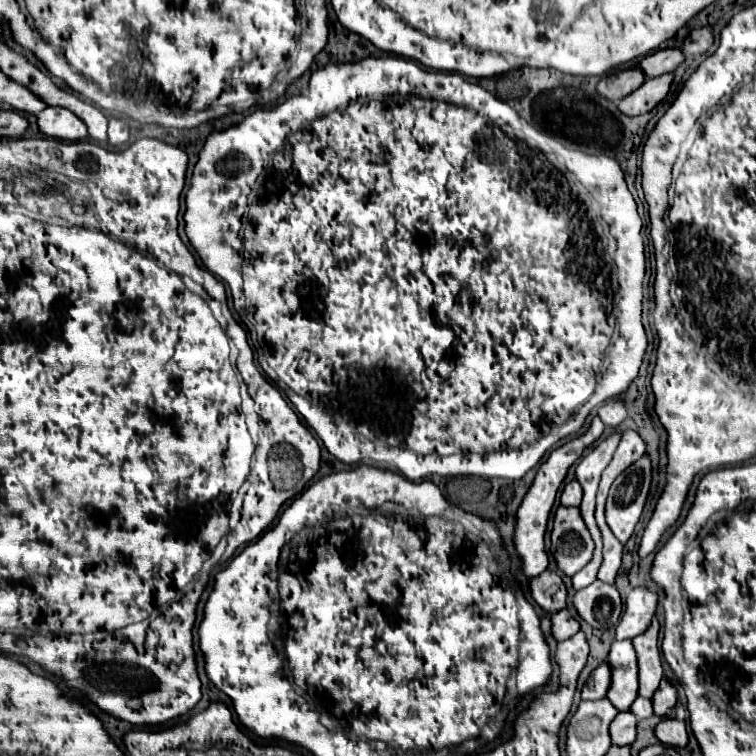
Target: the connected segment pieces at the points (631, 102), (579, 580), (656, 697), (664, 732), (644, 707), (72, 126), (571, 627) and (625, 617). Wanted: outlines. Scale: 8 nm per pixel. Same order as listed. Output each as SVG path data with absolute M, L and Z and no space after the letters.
M663 74L659 78L651 78L645 80L635 92L631 92L629 96L625 96L617 108L625 114L625 116L641 116L651 112L669 92L673 76L671 74Z
M593 550L593 558L589 560L589 564L571 578L573 590L581 590L581 588L589 586L591 582L595 582L595 574L599 570L599 562L601 562L601 550Z
M661 680L661 684L655 690L651 702L653 702L655 716L667 716L669 714L667 710L671 710L675 706L675 702L677 702L677 692L667 680Z
M673 718L661 720L655 728L655 736L659 738L661 744L673 746L673 748L685 748L687 740L689 740L685 722L683 720L673 720Z
M637 698L631 708L629 708L631 714L635 714L635 718L651 718L653 716L653 710L651 710L651 702L647 698Z
M59 106L39 112L37 126L39 126L39 132L43 132L45 136L51 136L63 142L81 142L87 138L87 128L83 126L83 122L79 122L75 114Z
M563 608L551 616L551 634L557 642L571 638L573 634L579 632L579 622L571 614L571 610Z
M633 588L625 600L623 614L617 624L617 640L633 640L643 634L651 624L651 618L657 608L657 594L651 588Z

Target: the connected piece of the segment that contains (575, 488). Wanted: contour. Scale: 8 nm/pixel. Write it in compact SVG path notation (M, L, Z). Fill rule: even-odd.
M571 480L569 484L565 484L565 488L561 492L561 504L563 506L579 506L581 496L583 496L583 492L579 490L579 482Z

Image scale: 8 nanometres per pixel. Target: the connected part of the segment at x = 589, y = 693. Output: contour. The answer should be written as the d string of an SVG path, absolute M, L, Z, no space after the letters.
M607 662L591 672L585 686L581 688L581 700L601 700L607 694L607 686L611 682L611 674L607 670Z

